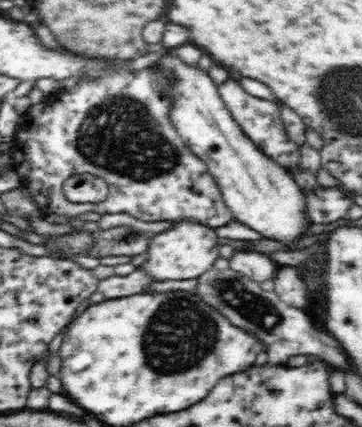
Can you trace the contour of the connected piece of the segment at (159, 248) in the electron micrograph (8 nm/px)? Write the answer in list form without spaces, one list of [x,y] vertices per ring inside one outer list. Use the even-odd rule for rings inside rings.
[[[176,220],[168,230],[157,233],[149,240],[149,248],[144,255],[146,261],[140,266],[154,281],[166,281],[166,279],[192,279],[212,269],[214,262],[220,258],[218,236],[215,228],[200,224],[192,220]]]

